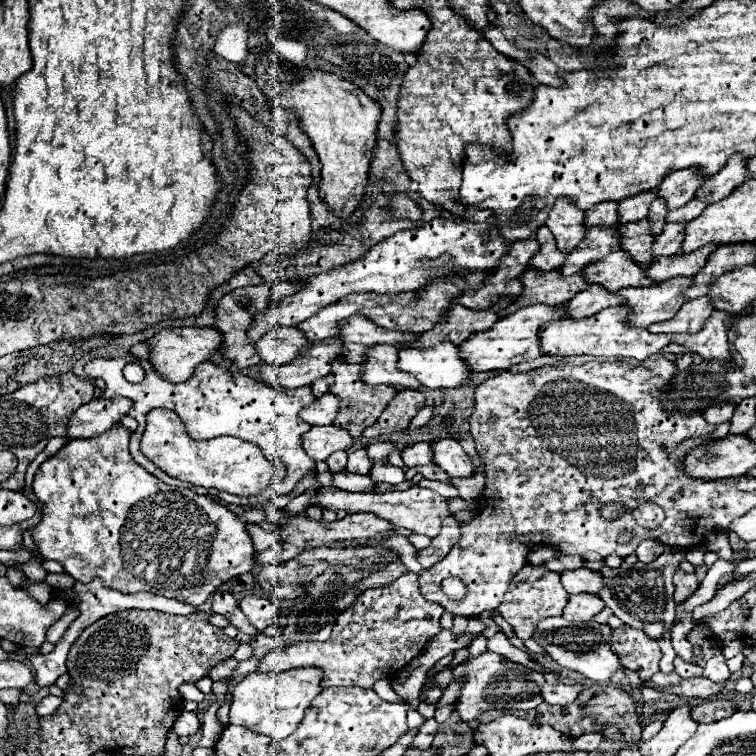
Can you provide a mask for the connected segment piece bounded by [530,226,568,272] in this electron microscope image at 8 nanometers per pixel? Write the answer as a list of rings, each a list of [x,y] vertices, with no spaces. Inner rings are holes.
[[[542,226],[540,230],[536,230],[536,240],[540,242],[540,254],[536,254],[530,260],[530,266],[540,268],[540,272],[560,268],[560,264],[564,264],[568,254],[564,254],[556,248],[556,240],[554,240],[552,232],[546,226]]]

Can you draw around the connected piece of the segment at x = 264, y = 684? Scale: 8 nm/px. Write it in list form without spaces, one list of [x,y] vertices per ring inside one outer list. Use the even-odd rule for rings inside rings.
[[[294,668],[286,672],[250,672],[232,690],[230,702],[230,724],[246,726],[254,732],[266,734],[274,740],[290,736],[302,722],[308,704],[322,692],[320,668]]]

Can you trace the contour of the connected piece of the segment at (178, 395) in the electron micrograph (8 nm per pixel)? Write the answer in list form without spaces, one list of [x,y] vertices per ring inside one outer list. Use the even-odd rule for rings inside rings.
[[[132,354],[124,356],[124,358],[114,358],[114,360],[92,360],[86,364],[84,368],[86,376],[90,380],[94,378],[102,378],[106,382],[104,388],[104,398],[116,398],[116,396],[126,396],[134,400],[134,408],[130,410],[130,416],[138,420],[138,430],[132,434],[130,438],[130,454],[132,458],[144,466],[150,474],[154,474],[156,478],[164,480],[166,484],[172,486],[184,486],[182,480],[176,480],[168,474],[164,474],[160,468],[152,466],[152,460],[148,460],[142,452],[140,452],[140,438],[144,432],[144,416],[146,412],[150,412],[152,408],[172,408],[186,424],[186,432],[190,438],[196,440],[206,440],[206,438],[216,438],[216,436],[236,436],[242,438],[246,442],[258,444],[262,448],[262,452],[270,458],[270,460],[284,460],[288,474],[282,482],[282,494],[272,494],[270,502],[280,508],[285,508],[291,497],[288,494],[306,474],[314,472],[314,460],[310,456],[306,456],[304,448],[302,448],[302,434],[308,432],[312,426],[306,424],[304,420],[300,420],[298,412],[306,406],[310,406],[316,398],[310,392],[310,386],[304,388],[272,388],[272,384],[264,384],[254,380],[252,376],[246,376],[242,372],[226,372],[220,366],[212,364],[212,362],[202,362],[200,368],[196,368],[196,372],[192,374],[192,378],[188,382],[182,384],[172,384],[168,380],[164,380],[164,376],[160,376],[160,372],[156,372],[156,368],[152,368],[150,360],[136,360]],[[128,362],[138,362],[146,376],[140,384],[132,384],[122,376],[122,370]]]

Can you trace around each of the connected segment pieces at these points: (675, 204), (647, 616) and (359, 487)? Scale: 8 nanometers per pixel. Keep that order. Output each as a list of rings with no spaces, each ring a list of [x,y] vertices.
[[[686,168],[686,170],[674,170],[664,178],[664,182],[658,188],[658,196],[668,200],[668,210],[680,208],[686,202],[690,202],[696,194],[696,190],[704,184],[706,176],[700,174],[700,168]]]
[[[682,552],[662,554],[652,564],[622,562],[616,570],[612,570],[612,576],[606,576],[606,584],[600,590],[600,598],[624,624],[632,628],[642,628],[650,638],[660,638],[674,620],[676,604],[672,600],[672,576],[676,574],[680,560],[684,560]]]
[[[338,472],[334,474],[334,486],[348,492],[372,492],[378,488],[378,484],[370,478],[370,474],[350,474],[350,472]]]

